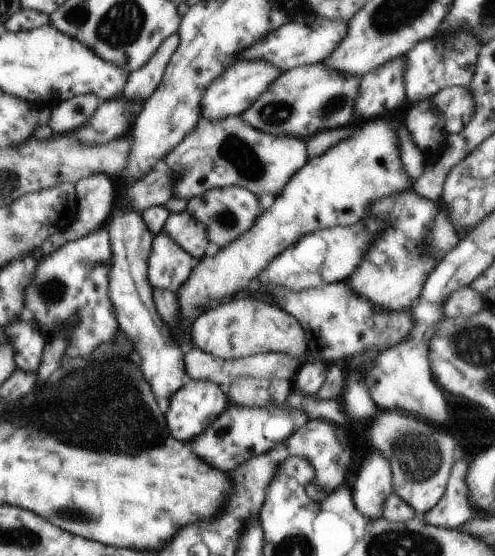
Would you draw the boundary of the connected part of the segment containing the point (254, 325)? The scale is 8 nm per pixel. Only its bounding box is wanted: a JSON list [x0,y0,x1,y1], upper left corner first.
[191,294,308,359]

